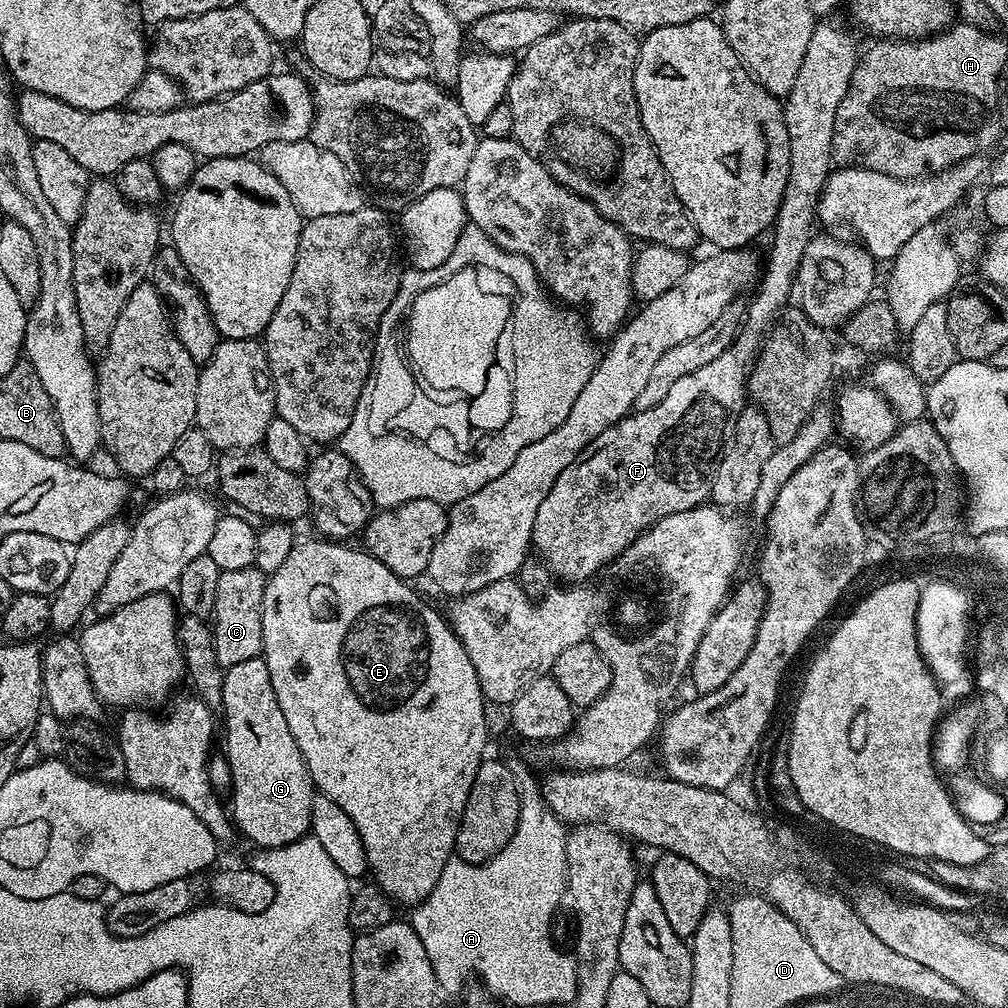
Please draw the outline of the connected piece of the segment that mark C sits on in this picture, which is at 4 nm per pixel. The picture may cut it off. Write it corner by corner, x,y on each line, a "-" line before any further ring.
256,566
246,570
226,570
218,578
218,594
214,594
214,610
210,627
214,638
214,654
220,667
238,666
238,662
250,662
264,651
262,638
262,602
264,601
265,573

